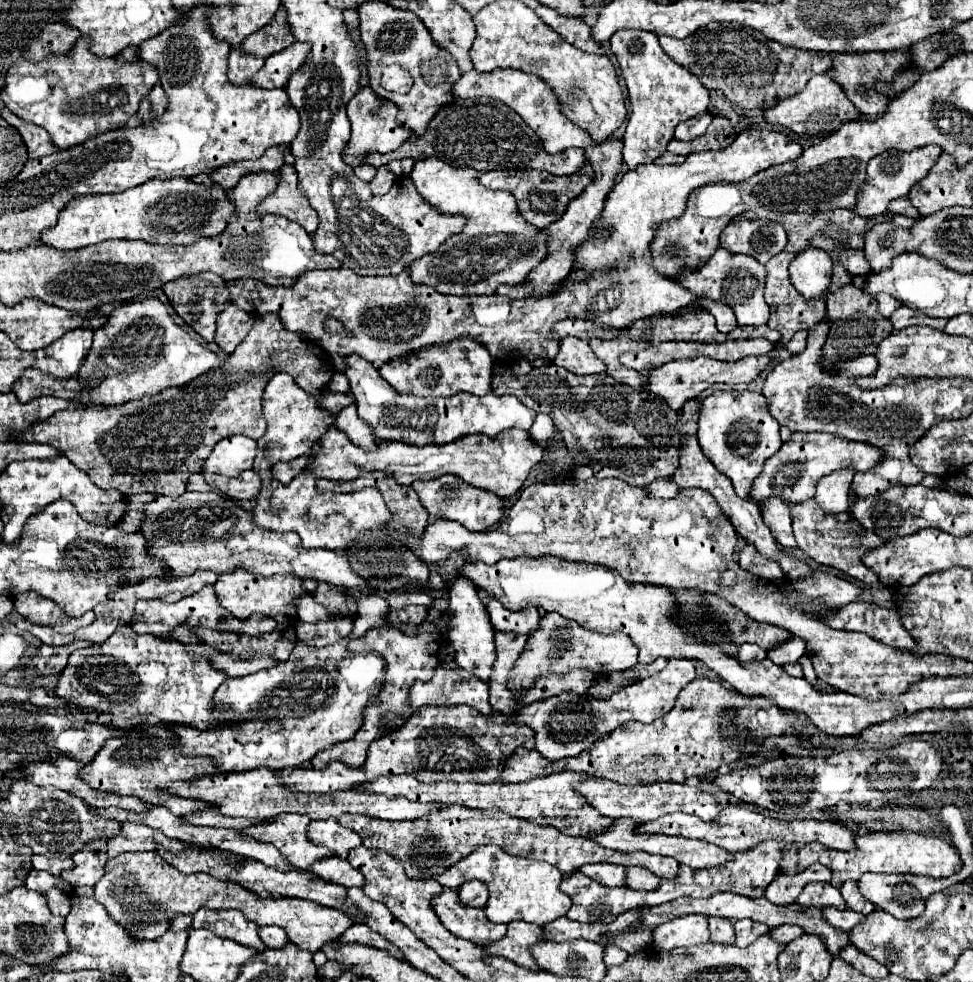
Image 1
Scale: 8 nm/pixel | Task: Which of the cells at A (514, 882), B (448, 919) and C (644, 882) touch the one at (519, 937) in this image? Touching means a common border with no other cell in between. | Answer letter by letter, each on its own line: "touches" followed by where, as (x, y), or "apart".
A: touches (524, 921)
B: touches (496, 940)
C: apart

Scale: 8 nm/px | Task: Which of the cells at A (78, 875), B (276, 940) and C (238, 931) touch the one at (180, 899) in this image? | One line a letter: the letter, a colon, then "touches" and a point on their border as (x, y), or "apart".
A: touches (102, 874)
B: touches (279, 926)
C: touches (228, 908)

